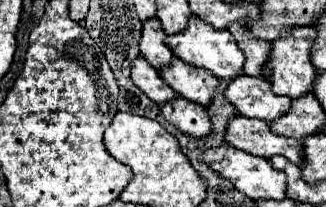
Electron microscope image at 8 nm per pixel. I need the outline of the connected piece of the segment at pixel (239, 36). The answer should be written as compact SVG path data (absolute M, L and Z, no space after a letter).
M231 23L231 27L227 27L231 31L231 35L235 37L239 49L245 53L245 75L263 75L265 63L271 55L271 43L261 41L259 37L255 37L251 33L249 27L241 25L241 23Z

